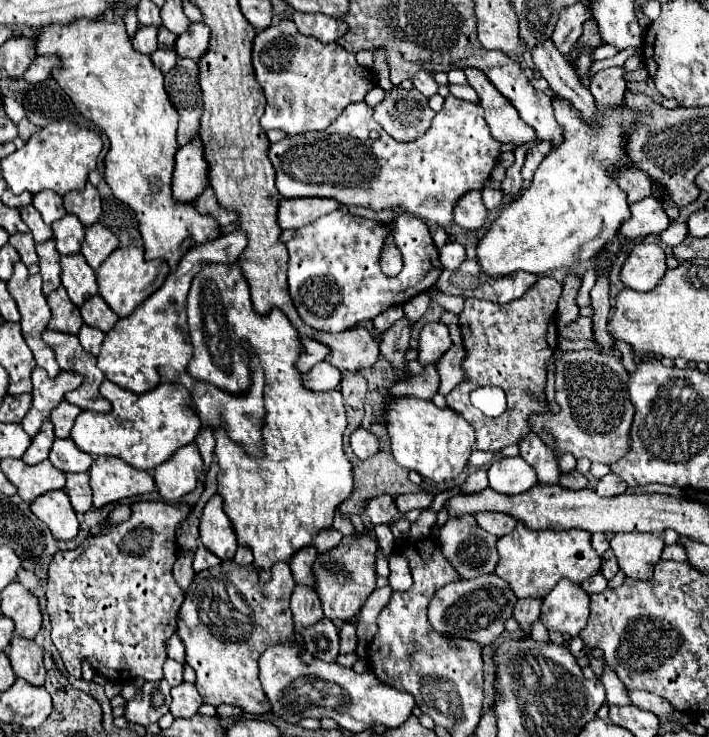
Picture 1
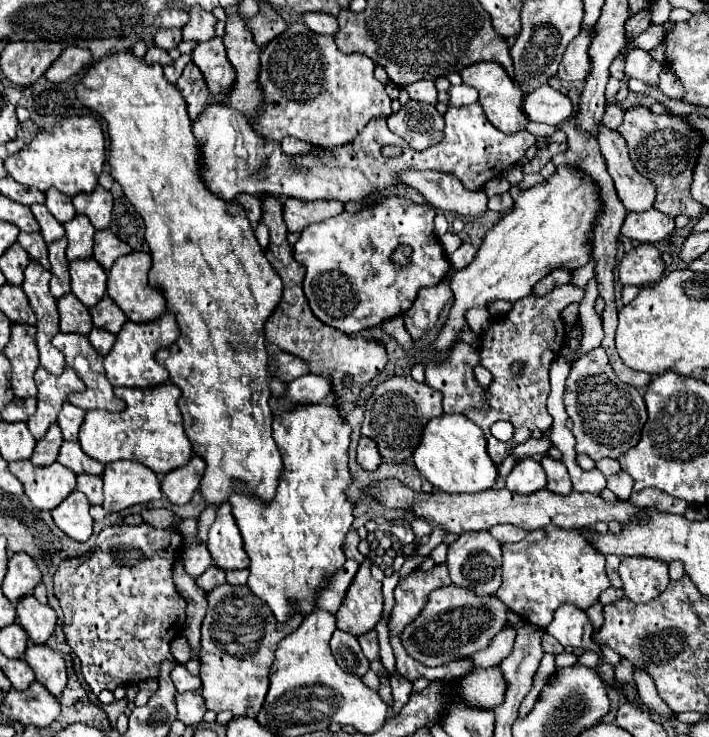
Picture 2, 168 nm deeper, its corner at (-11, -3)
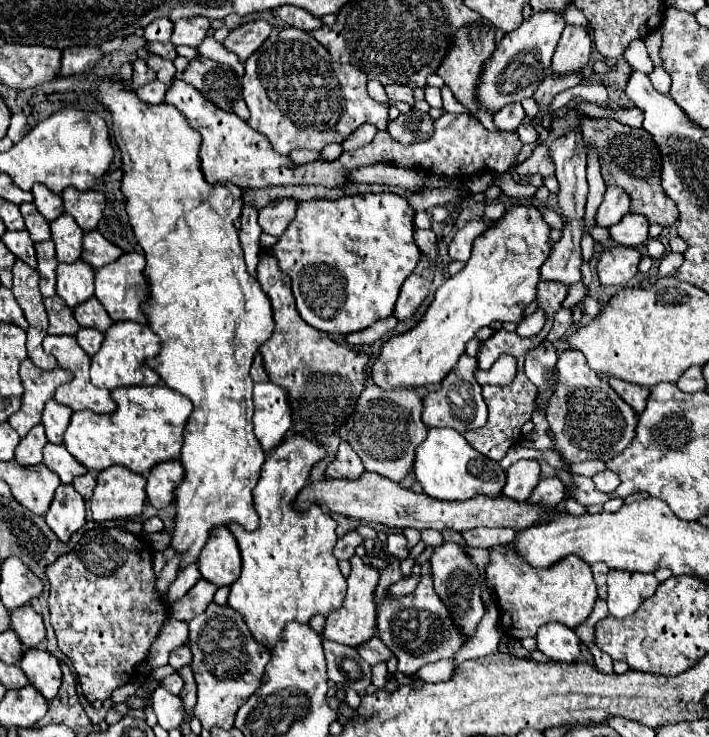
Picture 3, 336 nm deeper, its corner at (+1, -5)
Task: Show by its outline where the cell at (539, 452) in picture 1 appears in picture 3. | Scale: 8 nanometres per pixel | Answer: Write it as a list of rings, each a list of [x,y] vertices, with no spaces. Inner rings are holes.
[[[552,476],[552,478],[542,478],[528,500],[532,504],[542,504],[546,508],[556,508],[556,504],[560,504],[564,498],[566,498],[566,488],[564,488],[562,480]]]

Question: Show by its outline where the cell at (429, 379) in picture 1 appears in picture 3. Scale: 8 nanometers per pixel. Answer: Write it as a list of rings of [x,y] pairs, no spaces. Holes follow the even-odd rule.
[[[368,384],[346,422],[346,440],[362,458],[366,470],[392,482],[400,482],[410,472],[414,450],[426,438],[426,432],[428,426],[422,422],[422,398],[414,388],[382,390],[376,384]]]

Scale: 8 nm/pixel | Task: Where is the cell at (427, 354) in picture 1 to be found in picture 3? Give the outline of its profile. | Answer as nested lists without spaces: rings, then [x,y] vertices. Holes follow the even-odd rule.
[[[462,354],[460,360],[456,362],[456,366],[440,382],[440,390],[434,392],[434,394],[424,396],[422,420],[428,428],[448,426],[448,428],[454,428],[454,430],[464,434],[466,430],[478,430],[478,428],[484,426],[484,422],[488,420],[488,410],[486,410],[486,404],[482,400],[482,394],[480,394],[480,384],[474,378],[476,368],[478,368],[476,358],[472,358],[468,354]]]

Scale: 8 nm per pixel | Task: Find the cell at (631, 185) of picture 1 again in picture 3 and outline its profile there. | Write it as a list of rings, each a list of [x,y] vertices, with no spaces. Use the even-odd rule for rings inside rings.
[[[608,186],[604,200],[598,208],[596,222],[598,226],[610,228],[612,224],[620,222],[630,212],[630,196],[620,186]]]

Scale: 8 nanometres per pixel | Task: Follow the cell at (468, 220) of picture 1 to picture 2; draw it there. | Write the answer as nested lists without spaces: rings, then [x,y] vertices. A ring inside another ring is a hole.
[[[404,170],[400,172],[398,180],[424,194],[426,202],[434,208],[448,210],[456,216],[474,218],[482,214],[488,204],[488,196],[482,190],[466,190],[460,180],[456,180],[456,176],[448,176],[436,170]]]

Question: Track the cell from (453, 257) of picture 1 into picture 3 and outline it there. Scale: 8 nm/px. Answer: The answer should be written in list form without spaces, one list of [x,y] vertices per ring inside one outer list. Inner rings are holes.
[[[474,220],[474,222],[468,222],[462,230],[458,230],[456,238],[450,242],[450,260],[466,262],[470,258],[474,238],[480,236],[486,228],[488,224],[484,220]]]

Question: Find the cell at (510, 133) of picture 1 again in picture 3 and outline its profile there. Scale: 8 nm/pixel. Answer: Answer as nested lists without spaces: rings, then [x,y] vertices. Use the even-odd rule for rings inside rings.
[[[486,20],[476,24],[476,26],[468,26],[464,30],[456,32],[456,42],[452,46],[452,54],[448,54],[448,58],[444,58],[438,76],[446,82],[446,86],[452,90],[454,98],[464,104],[470,112],[480,110],[480,102],[476,98],[476,86],[480,84],[480,74],[484,70],[484,64],[492,58],[494,54],[494,26],[490,26]]]

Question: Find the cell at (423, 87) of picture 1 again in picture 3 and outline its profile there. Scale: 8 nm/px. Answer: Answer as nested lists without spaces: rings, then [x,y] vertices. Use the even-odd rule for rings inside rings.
[[[388,86],[386,88],[386,94],[388,94],[388,98],[392,100],[392,102],[398,102],[398,100],[402,100],[402,102],[406,102],[406,104],[410,104],[410,106],[414,106],[414,94],[412,94],[412,88],[408,88],[408,86]]]

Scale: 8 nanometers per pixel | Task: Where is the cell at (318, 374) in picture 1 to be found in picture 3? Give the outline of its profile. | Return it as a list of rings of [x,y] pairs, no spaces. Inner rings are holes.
[[[272,382],[254,384],[254,432],[262,444],[262,450],[268,452],[278,446],[292,426],[292,408],[288,402],[288,392]]]

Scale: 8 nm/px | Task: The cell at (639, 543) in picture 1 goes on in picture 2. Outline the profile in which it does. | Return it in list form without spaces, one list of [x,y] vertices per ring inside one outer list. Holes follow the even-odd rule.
[[[622,558],[618,574],[622,578],[624,598],[634,604],[654,600],[670,584],[668,564],[648,558]]]

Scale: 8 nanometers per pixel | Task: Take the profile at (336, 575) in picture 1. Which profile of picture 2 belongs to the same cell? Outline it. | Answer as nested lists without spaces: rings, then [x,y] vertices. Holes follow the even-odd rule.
[[[364,560],[336,614],[336,626],[352,636],[366,634],[380,622],[382,606],[382,584],[370,574],[370,560]]]

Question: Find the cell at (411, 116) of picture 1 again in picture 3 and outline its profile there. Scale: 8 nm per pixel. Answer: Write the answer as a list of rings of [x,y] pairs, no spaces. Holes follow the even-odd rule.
[[[412,108],[408,114],[400,114],[396,120],[388,124],[388,134],[404,146],[428,140],[432,132],[432,118],[416,108]]]

